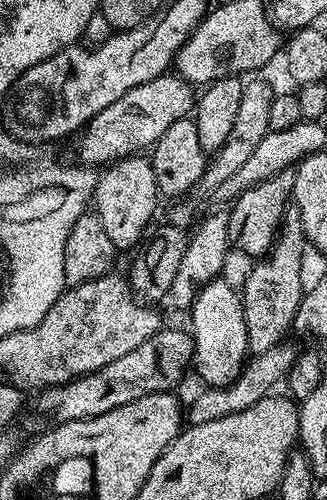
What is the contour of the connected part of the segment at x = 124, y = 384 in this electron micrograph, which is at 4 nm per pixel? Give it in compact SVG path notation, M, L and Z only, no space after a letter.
M161 328L150 340L138 344L134 352L126 352L126 356L118 356L118 360L110 360L110 364L86 376L75 378L72 382L39 391L37 398L40 399L36 402L36 410L40 414L48 414L49 423L52 424L102 416L102 412L122 408L122 404L130 404L130 400L142 400L142 396L157 392L175 391L184 369L191 366L191 333L187 329Z

